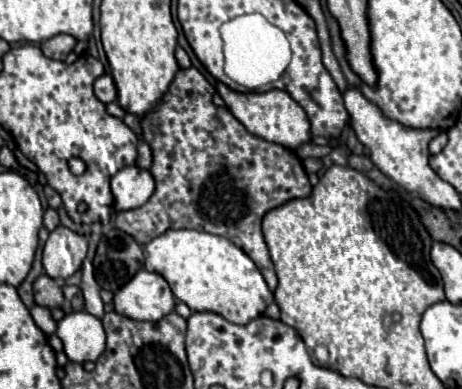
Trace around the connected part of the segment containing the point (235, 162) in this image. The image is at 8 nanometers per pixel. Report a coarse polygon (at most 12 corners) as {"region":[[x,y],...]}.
{"region":[[180,68],[142,118],[156,190],[140,244],[226,236],[278,280],[260,230],[308,198],[296,152],[252,136]]}

